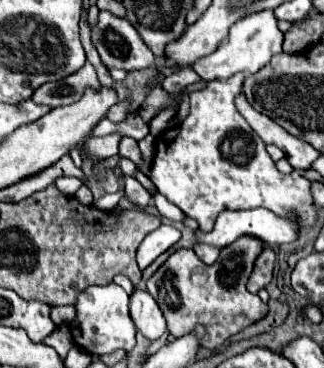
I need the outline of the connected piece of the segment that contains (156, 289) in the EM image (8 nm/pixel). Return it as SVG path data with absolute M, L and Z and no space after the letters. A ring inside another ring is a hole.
M244 235L242 239L236 239L230 247L220 249L220 257L210 267L206 267L192 249L176 249L166 259L166 263L160 265L158 271L148 279L148 291L162 309L168 331L174 337L182 337L190 333L194 325L202 323L210 331L210 335L202 339L202 347L216 349L224 345L230 335L262 319L268 311L266 303L262 303L258 295L246 289L254 259L258 259L262 249L264 243L260 239Z

